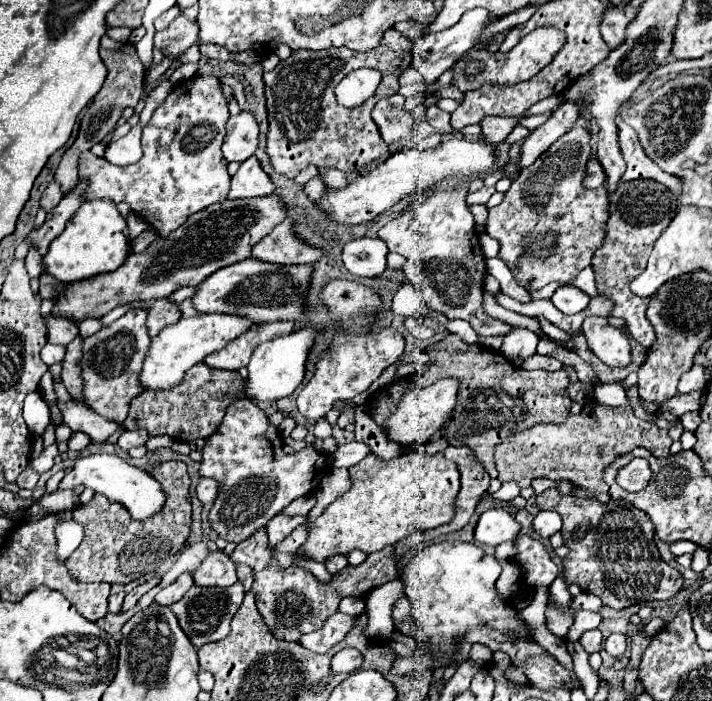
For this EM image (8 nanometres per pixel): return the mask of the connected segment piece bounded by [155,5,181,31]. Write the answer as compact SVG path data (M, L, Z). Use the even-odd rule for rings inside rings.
M173 5L169 11L165 11L163 15L159 15L157 19L155 19L155 29L157 31L161 31L161 29L165 29L177 15L181 13L181 9L179 9L179 5Z

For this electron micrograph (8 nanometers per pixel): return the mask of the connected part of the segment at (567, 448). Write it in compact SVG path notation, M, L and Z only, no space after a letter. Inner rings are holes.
M591 401L579 415L569 415L559 425L537 425L499 443L495 447L495 467L499 481L515 481L519 487L529 487L533 479L547 477L567 479L593 493L607 493L609 486L603 481L603 473L617 455L645 447L655 457L667 457L671 443L665 429L659 429L653 421L637 419L631 407L605 407Z

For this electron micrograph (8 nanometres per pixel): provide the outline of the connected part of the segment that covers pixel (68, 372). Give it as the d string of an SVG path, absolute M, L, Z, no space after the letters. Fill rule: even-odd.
M75 337L69 345L67 345L67 355L63 359L63 371L61 371L61 379L63 385L67 387L67 391L71 393L71 397L75 401L83 401L83 379L81 379L81 367L79 367L79 359L81 359L81 337Z

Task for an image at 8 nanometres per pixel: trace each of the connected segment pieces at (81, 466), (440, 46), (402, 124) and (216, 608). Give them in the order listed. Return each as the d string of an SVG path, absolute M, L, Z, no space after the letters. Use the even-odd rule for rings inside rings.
M87 455L87 457L79 457L75 461L71 473L67 473L64 476L58 488L62 490L74 489L75 485L89 487L95 493L101 493L107 499L125 505L133 519L149 519L157 511L161 511L161 507L165 505L165 493L161 491L161 485L151 475L147 475L145 471L129 465L125 459L121 459L117 455Z
M473 9L473 11L467 11L467 13L461 17L461 21L459 21L457 25L453 25L451 29L445 29L445 31L439 31L439 33L429 33L429 35L421 37L421 39L415 43L415 47L413 47L413 59L415 59L415 61L413 61L413 67L415 67L417 71L421 71L423 81L425 81L427 85L435 83L435 81L441 77L443 71L447 71L465 51L469 51L469 49L477 43L479 33L481 33L489 23L493 23L493 21L489 19L489 13L487 13L485 9Z
M395 93L391 97L381 99L371 111L371 117L377 123L381 137L385 139L387 145L403 141L413 127L413 117L403 111L403 103L405 97Z
M235 583L227 589L203 589L203 587L191 587L185 597L177 603L171 605L171 611L177 615L179 627L183 627L185 635L189 637L189 641L199 649L205 643L213 643L213 641L221 641L229 635L229 623L233 619L233 615L237 613L237 609L243 603L243 585Z

